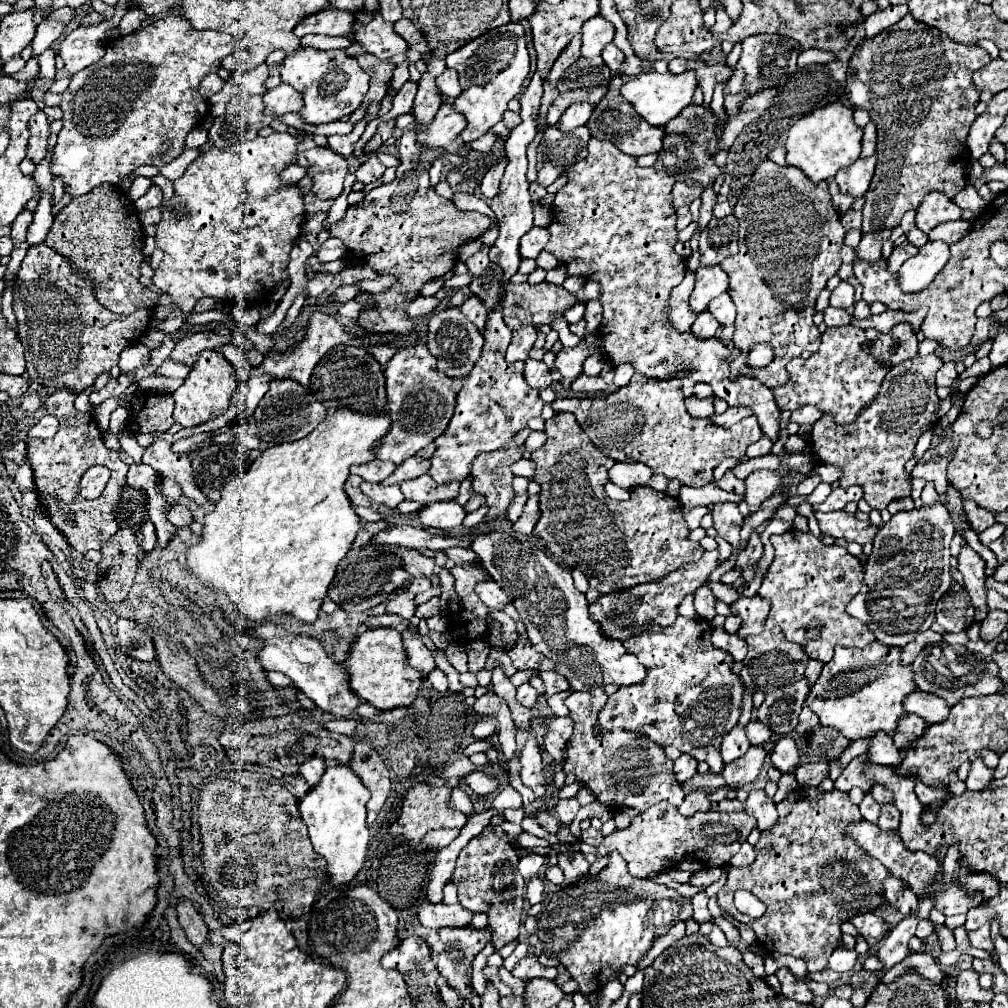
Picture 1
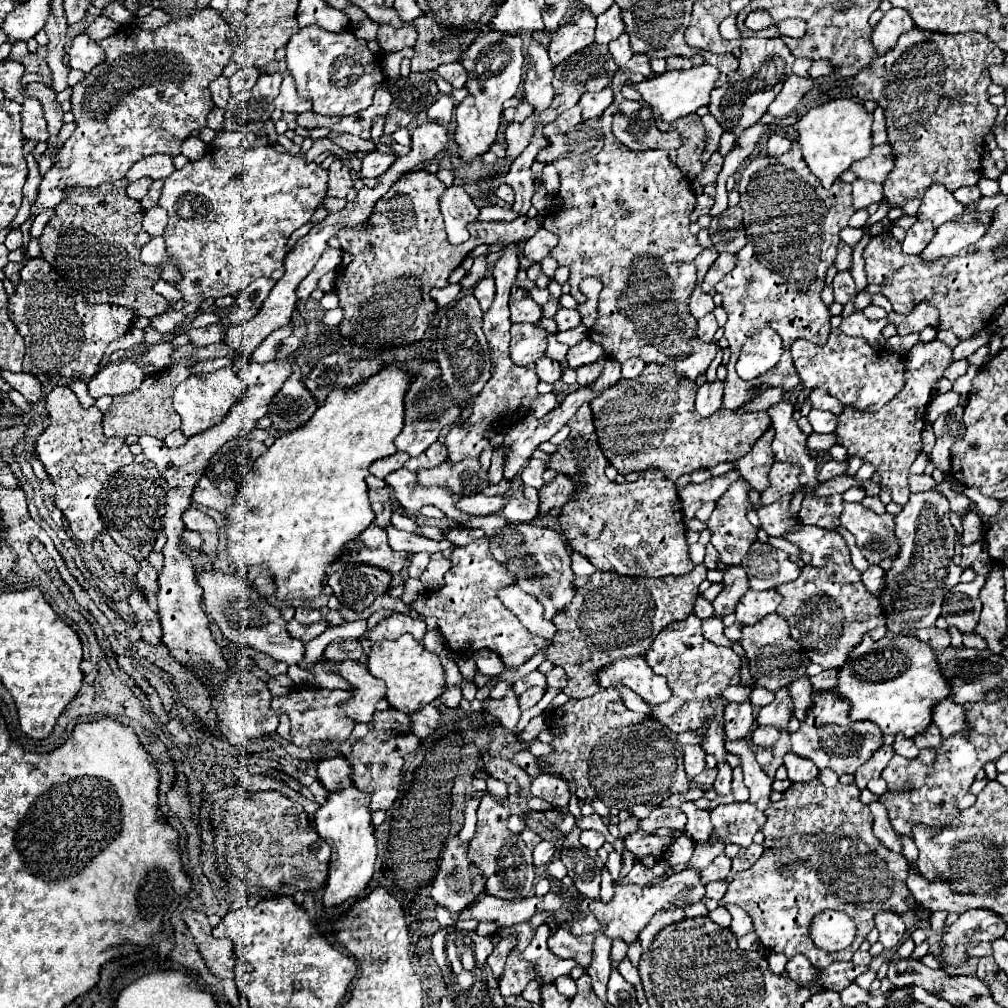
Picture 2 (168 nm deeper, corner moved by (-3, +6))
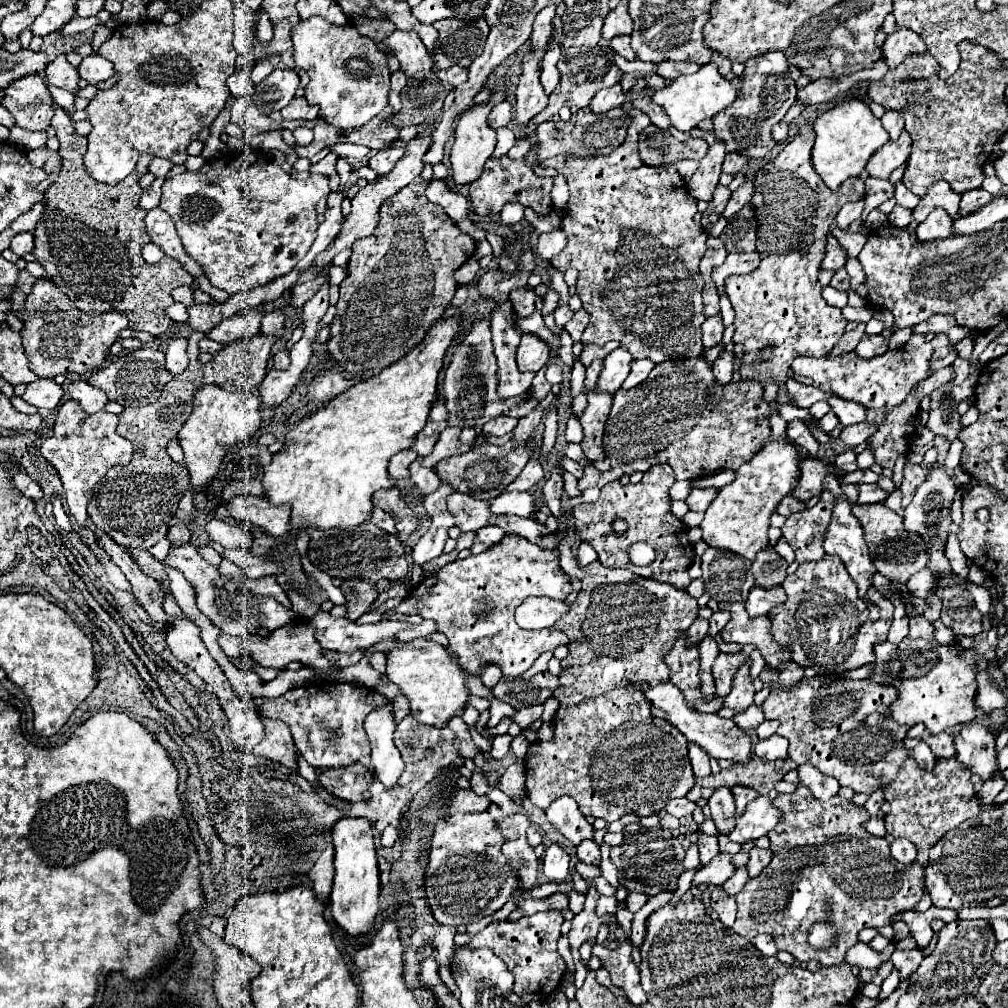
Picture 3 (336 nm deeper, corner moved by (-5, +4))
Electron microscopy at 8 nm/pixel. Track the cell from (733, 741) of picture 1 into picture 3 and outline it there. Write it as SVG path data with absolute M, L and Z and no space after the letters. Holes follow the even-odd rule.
M745 656L745 662L741 664L741 668L733 674L733 684L731 684L731 692L725 698L725 706L733 708L735 712L743 712L753 704L753 696L755 696L755 688L751 682L751 658Z

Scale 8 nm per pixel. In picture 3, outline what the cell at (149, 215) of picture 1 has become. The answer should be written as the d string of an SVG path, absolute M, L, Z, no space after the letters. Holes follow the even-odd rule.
M153 208L147 212L147 218L145 218L145 226L147 226L147 234L151 236L151 242L159 244L165 254L173 256L175 260L179 260L179 264L183 268L187 268L187 272L197 278L197 276L203 276L203 268L199 268L199 264L187 256L187 252L183 250L183 244L181 244L181 238L175 230L175 224L173 220L169 220L167 212L163 212L161 208Z

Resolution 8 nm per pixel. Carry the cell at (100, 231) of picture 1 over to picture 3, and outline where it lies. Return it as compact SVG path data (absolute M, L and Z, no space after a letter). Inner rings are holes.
M57 106L53 128L61 142L59 154L63 164L57 182L45 192L45 212L33 230L33 254L37 262L81 312L89 316L121 312L129 318L131 330L145 330L153 336L163 334L171 324L165 316L165 310L173 304L171 290L177 286L193 286L195 280L177 260L161 260L161 268L153 268L141 256L143 246L151 240L145 232L147 210L139 208L139 198L143 194L139 178L147 174L147 164L153 156L143 156L139 166L119 184L101 184L83 164L87 136L79 136L75 132L75 122Z

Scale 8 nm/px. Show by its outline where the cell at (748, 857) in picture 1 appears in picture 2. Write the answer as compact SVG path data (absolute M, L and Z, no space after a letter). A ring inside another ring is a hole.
M751 844L751 846L739 850L739 854L733 858L733 866L731 866L732 872L726 878L726 881L728 883L732 882L733 875L736 872L741 872L741 870L751 868L751 866L761 858L761 854L763 854L763 846L759 846L759 844Z

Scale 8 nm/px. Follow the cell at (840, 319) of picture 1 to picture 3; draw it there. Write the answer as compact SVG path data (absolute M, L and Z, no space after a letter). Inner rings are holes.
M879 334L879 336L863 336L861 338L861 342L859 342L859 346L855 348L855 352L857 352L857 356L861 356L861 358L873 358L873 356L881 356L881 354L885 354L889 348L887 348L887 340Z

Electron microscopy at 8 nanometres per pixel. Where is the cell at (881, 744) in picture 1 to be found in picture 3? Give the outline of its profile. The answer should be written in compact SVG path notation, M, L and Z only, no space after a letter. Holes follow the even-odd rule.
M923 740L911 750L911 756L913 756L913 760L917 760L917 764L923 770L933 770L937 764L937 756L931 752L931 748Z

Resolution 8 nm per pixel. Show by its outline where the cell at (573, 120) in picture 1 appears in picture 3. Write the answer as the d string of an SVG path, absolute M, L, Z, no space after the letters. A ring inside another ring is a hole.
M615 84L615 86L599 90L595 94L595 98L591 100L591 110L595 114L603 114L603 112L609 112L611 108L621 106L623 102L625 102L625 94L621 90L621 84Z

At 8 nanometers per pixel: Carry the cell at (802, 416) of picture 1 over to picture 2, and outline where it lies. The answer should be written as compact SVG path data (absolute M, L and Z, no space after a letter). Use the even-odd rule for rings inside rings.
M813 390L809 394L809 402L811 402L811 408L815 410L829 410L833 414L839 414L843 410L841 402L837 402L837 398L833 398L831 394L825 394L825 390Z

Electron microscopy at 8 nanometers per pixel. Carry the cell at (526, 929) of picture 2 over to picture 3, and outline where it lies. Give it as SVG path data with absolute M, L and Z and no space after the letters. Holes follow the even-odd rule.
M541 912L533 916L525 916L521 920L493 920L487 928L483 928L479 934L475 934L469 942L467 948L479 950L479 948L489 948L493 950L499 958L507 960L509 970L515 976L515 994L525 1002L533 1000L547 1000L553 990L561 986L561 978L567 970L565 960L557 952L557 940L561 936L561 924L563 916L561 912Z

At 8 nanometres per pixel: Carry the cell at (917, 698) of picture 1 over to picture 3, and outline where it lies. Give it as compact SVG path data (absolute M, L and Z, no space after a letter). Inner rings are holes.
M975 722L963 726L961 734L955 736L955 748L957 760L963 762L973 774L977 774L981 782L987 782L999 774L995 760L995 738L983 724Z

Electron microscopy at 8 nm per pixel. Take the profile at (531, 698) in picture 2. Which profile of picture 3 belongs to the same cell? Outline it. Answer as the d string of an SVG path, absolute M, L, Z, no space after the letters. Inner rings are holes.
M535 704L535 706L531 706L531 708L523 708L523 710L513 712L511 720L513 720L515 724L519 724L521 730L523 730L523 728L531 726L537 718L541 718L541 714L543 714L543 704Z

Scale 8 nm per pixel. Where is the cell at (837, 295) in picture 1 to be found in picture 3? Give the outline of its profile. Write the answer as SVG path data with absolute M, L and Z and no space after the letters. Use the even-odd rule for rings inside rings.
M845 268L837 270L835 276L831 278L829 286L833 286L835 290L849 290L849 274L847 274L847 270Z

